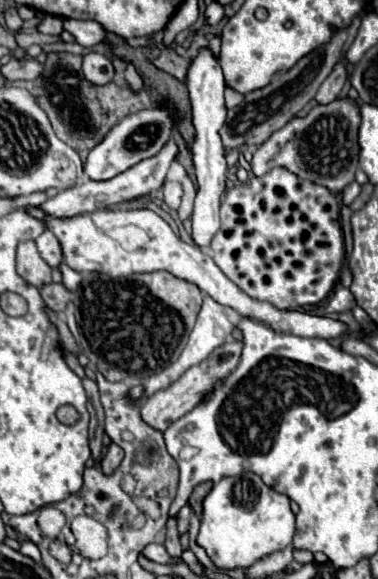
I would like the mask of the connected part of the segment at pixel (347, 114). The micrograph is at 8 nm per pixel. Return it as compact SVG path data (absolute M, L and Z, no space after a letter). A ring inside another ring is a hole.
M336 98L332 104L316 104L304 118L294 118L286 128L274 132L252 156L250 166L254 176L264 176L270 168L282 166L296 176L322 184L338 194L354 182L358 168L358 126L360 110L350 98Z

